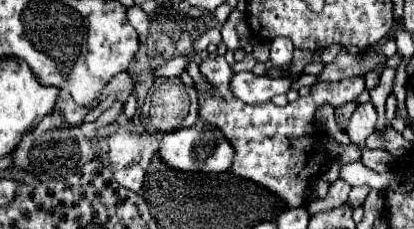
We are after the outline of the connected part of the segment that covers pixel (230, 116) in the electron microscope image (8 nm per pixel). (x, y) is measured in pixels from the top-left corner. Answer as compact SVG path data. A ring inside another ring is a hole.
M215 56L207 58L199 64L201 74L209 80L209 84L215 88L213 96L199 96L199 116L201 120L217 126L223 130L225 138L231 140L235 148L235 158L231 172L253 180L271 192L279 194L287 206L297 208L299 204L305 202L305 186L309 178L313 178L319 170L321 164L327 162L327 156L309 156L305 152L295 150L295 144L303 136L313 136L317 132L317 126L313 122L315 110L329 102L331 106L341 106L345 102L357 100L357 96L365 90L365 80L359 76L339 80L339 82L319 82L319 86L311 86L309 96L299 96L295 102L289 102L285 108L277 108L273 102L265 104L255 104L247 106L243 102L237 102L229 90L229 80L231 80L231 68L225 60L225 56Z

